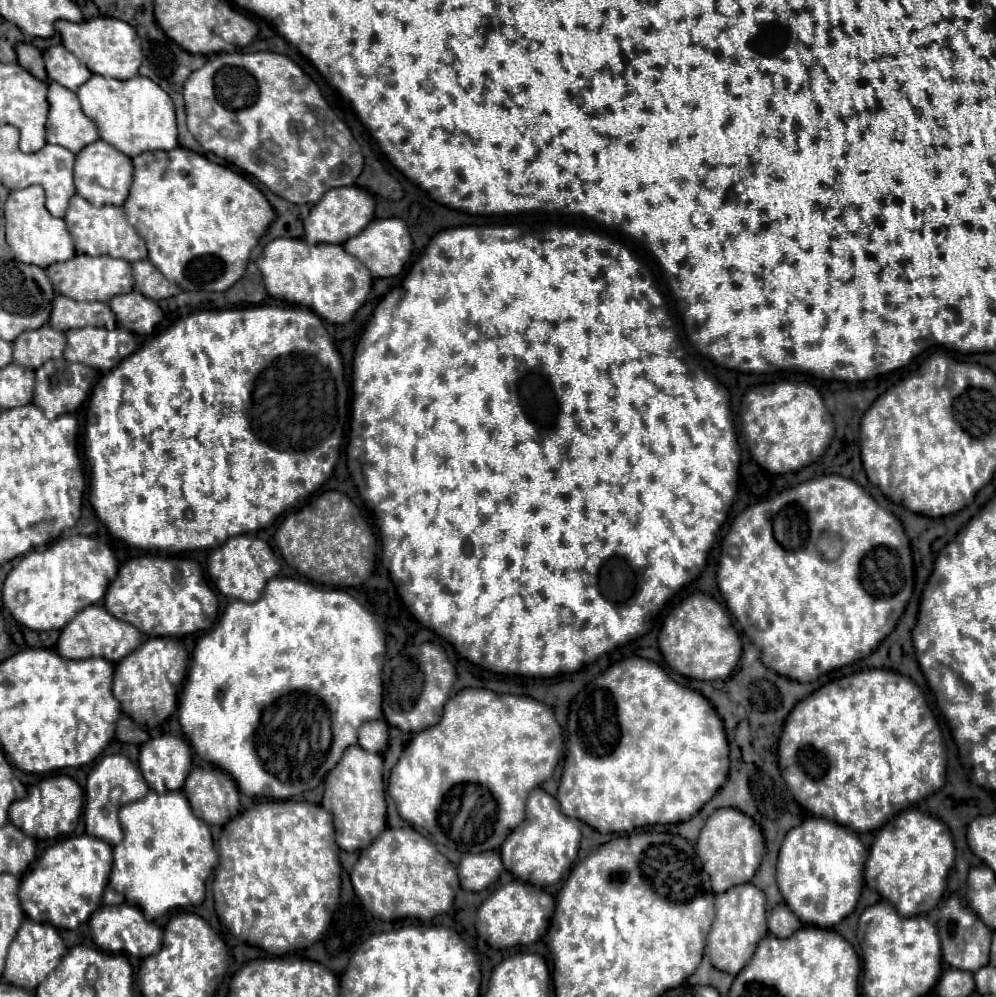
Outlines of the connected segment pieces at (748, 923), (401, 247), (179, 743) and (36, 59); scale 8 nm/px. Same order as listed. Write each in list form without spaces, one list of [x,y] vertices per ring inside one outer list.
[[[738,884],[728,892],[716,894],[716,916],[706,940],[706,954],[714,968],[736,976],[752,958],[756,944],[768,934],[766,930],[766,896],[754,884]]]
[[[384,218],[384,220],[374,220],[372,224],[368,224],[368,228],[364,228],[358,236],[350,238],[344,244],[344,250],[352,256],[356,256],[374,278],[390,278],[390,276],[398,276],[404,268],[404,264],[410,258],[412,252],[412,238],[408,232],[408,226],[404,220],[400,218]]]
[[[164,734],[140,746],[138,766],[154,792],[180,790],[192,768],[192,750],[188,740]]]
[[[18,42],[16,54],[18,54],[18,64],[22,68],[32,72],[38,80],[48,80],[46,70],[44,70],[44,62],[42,62],[42,52],[36,46],[32,46],[28,42]]]

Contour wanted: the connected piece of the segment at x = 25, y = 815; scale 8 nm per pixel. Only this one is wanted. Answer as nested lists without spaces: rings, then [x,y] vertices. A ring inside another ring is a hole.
[[[56,774],[28,788],[26,798],[12,802],[8,816],[10,816],[10,822],[16,824],[22,832],[28,832],[28,836],[36,840],[44,840],[44,838],[56,838],[62,834],[72,834],[82,814],[82,806],[84,806],[84,792],[78,786],[78,782],[66,774]]]

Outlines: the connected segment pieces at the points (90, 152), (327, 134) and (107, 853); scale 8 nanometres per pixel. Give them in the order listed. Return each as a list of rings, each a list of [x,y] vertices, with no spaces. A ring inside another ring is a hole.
[[[96,140],[76,154],[74,184],[76,184],[76,192],[84,196],[90,204],[122,206],[124,200],[128,198],[128,190],[132,184],[132,160],[114,146],[110,146],[108,142]]]
[[[212,54],[202,68],[194,70],[188,76],[184,84],[184,102],[188,116],[186,126],[204,150],[234,162],[240,170],[252,174],[262,184],[266,184],[276,196],[288,202],[316,204],[328,188],[352,186],[362,172],[364,158],[360,152],[360,144],[354,140],[350,128],[342,120],[336,120],[336,114],[320,94],[316,82],[294,60],[284,54]],[[268,142],[276,144],[278,154],[272,154],[266,148]]]
[[[82,834],[70,836],[50,846],[42,858],[22,876],[20,903],[26,916],[56,928],[74,930],[86,922],[102,904],[102,894],[112,870],[112,846],[100,838]]]

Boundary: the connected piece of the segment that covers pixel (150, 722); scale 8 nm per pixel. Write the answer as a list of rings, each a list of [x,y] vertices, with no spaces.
[[[148,638],[116,664],[114,696],[134,722],[154,728],[176,710],[177,692],[185,681],[189,656],[178,638]]]

